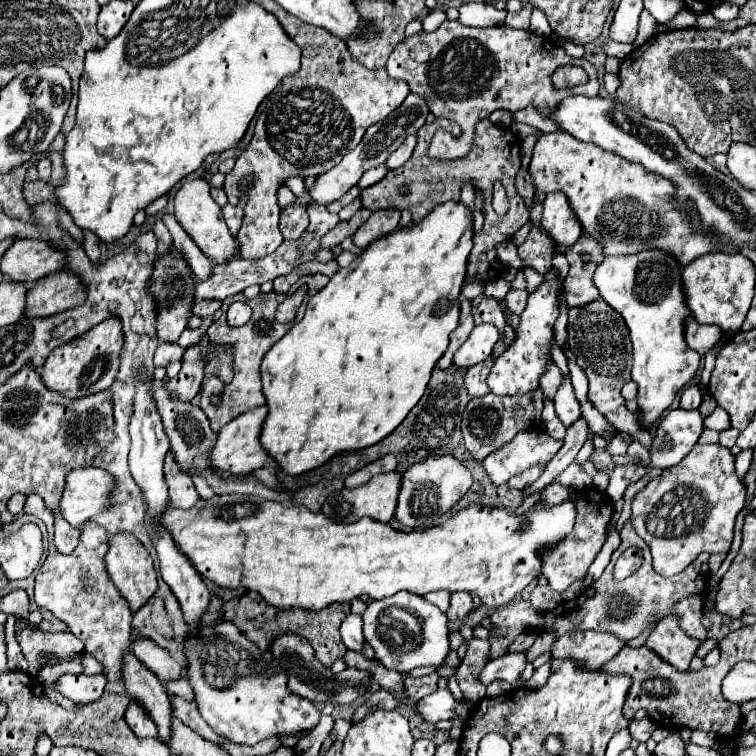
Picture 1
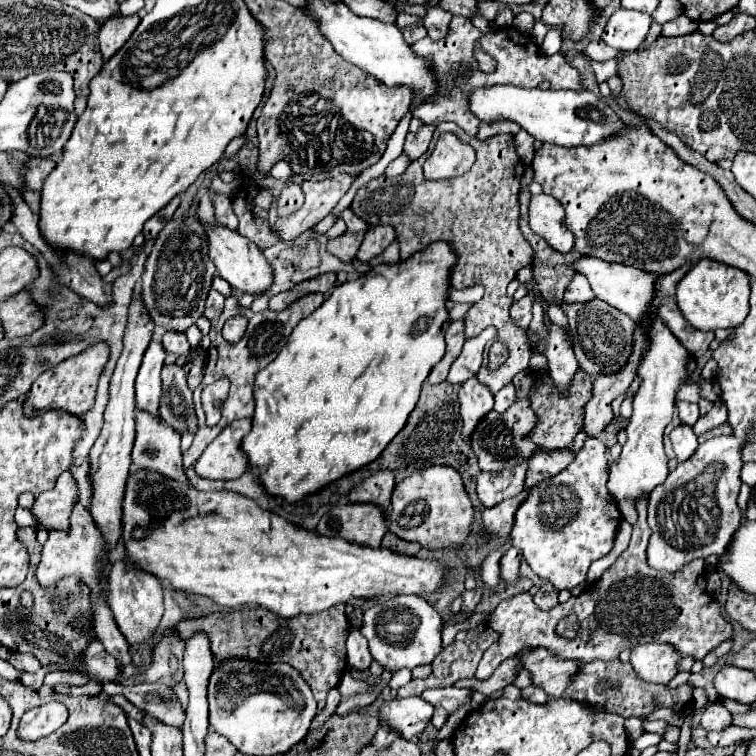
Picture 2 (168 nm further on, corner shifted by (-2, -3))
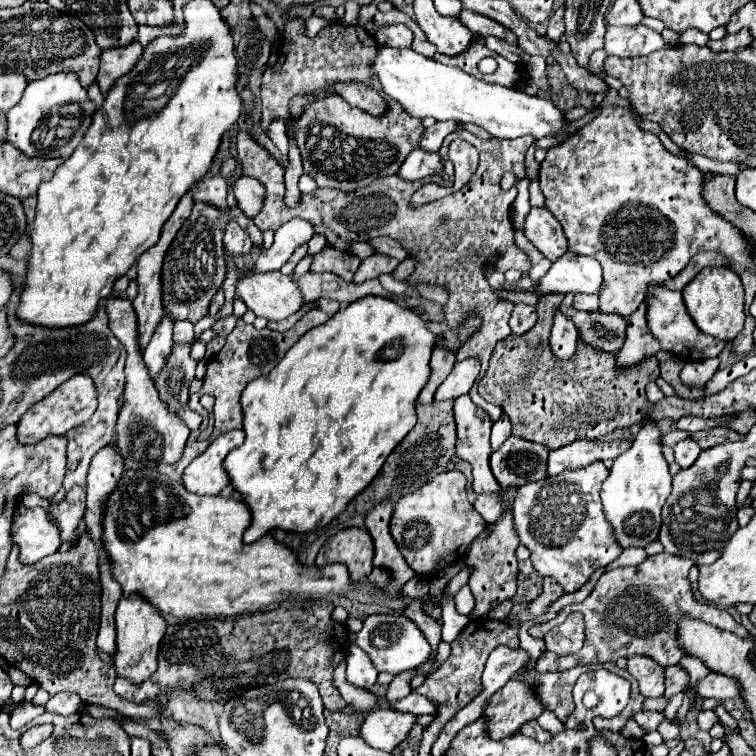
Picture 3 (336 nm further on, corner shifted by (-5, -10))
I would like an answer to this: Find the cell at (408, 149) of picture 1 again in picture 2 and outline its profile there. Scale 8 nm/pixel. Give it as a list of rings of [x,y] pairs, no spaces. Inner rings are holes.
[[[423,125],[419,131],[415,133],[407,133],[407,139],[405,139],[405,153],[411,157],[411,159],[419,159],[429,143],[431,143],[431,137],[433,137],[433,131],[435,131],[435,125]]]

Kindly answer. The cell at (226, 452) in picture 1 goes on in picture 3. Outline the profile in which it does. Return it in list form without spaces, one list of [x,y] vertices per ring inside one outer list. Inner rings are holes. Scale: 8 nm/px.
[[[230,430],[222,436],[218,436],[206,452],[202,452],[186,470],[182,476],[184,486],[194,494],[210,494],[216,496],[224,486],[230,484],[230,478],[224,472],[224,458],[230,450],[238,448],[244,442],[242,430]]]

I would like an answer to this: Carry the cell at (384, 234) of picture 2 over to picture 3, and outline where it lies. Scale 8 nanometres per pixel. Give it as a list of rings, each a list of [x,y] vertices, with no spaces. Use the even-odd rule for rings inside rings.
[[[372,254],[370,258],[362,260],[360,268],[354,274],[354,282],[366,282],[370,278],[378,278],[384,272],[392,272],[400,262],[392,256],[384,256],[384,254]]]

